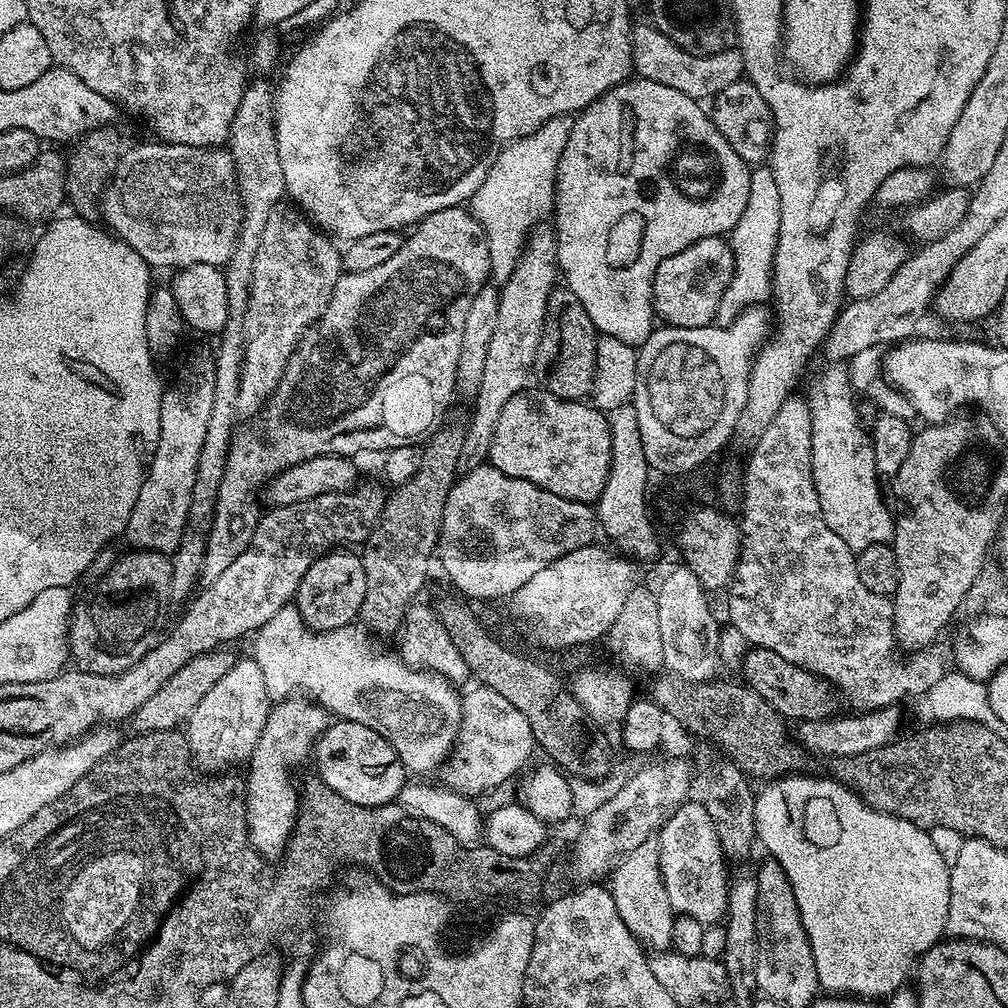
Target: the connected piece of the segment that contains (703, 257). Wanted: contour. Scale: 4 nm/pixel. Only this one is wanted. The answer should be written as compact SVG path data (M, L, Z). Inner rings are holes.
M702 238L658 266L652 287L652 307L665 325L673 328L707 328L715 321L722 294L732 277L734 254L727 239Z

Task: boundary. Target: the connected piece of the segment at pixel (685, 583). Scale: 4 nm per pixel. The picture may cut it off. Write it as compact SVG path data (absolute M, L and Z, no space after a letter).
M678 564L670 571L656 590L658 602L658 626L661 627L663 669L672 677L685 685L709 683L718 662L720 663L720 633L722 626L718 624L708 602L709 595L698 582L697 576L685 564Z

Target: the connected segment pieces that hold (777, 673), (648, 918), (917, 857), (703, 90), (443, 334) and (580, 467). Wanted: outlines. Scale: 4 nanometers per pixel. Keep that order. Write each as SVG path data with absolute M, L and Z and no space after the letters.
M749 647L739 661L738 667L744 675L743 683L755 690L762 698L766 698L766 702L774 706L776 713L784 717L785 721L826 720L837 715L837 693L833 685L820 679L813 672L800 668L797 664L786 662L786 658L782 658L782 654L774 650Z
M649 840L627 855L609 877L608 889L614 898L619 917L626 923L632 936L649 951L663 952L671 949L676 913L670 906L669 895L662 882L657 843Z
M789 774L786 776L779 777L771 782L765 783L764 788L755 793L756 797L756 809L754 810L754 818L756 819L756 840L762 847L768 851L767 855L778 862L778 866L782 866L782 870L786 874L786 878L790 882L790 886L794 890L794 902L798 902L798 914L802 918L802 926L806 930L806 938L810 942L810 950L814 954L814 970L818 974L818 982L820 983L820 988L823 989L825 993L834 996L847 996L849 998L859 998L861 1000L871 1000L873 1002L883 1001L885 998L889 998L894 995L901 987L906 984L909 979L910 973L917 967L918 961L921 956L924 955L926 950L930 950L935 944L940 943L942 937L945 935L944 927L946 926L946 914L950 910L950 864L946 859L944 861L944 856L942 853L936 849L936 844L931 840L929 833L925 829L920 828L914 822L906 822L902 818L897 816L891 816L885 812L879 812L874 810L870 805L867 804L863 798L853 792L852 789L847 788L845 784L840 783L839 780L835 778L829 778L827 775L824 776L800 776L804 774Z
M651 22L633 23L632 67L639 79L662 82L662 86L682 90L682 94L686 94L691 100L701 102L716 97L722 90L726 90L726 86L738 82L745 75L744 56L739 47L733 46L725 52L709 56L695 56L693 52L688 52L670 38L666 38L666 34L659 32Z
M457 206L438 210L420 221L407 233L404 245L400 247L398 254L394 254L394 258L382 262L382 266L373 266L371 270L341 275L340 281L334 286L328 305L324 308L324 313L300 339L300 344L294 350L278 386L272 391L271 396L268 397L268 403L262 409L264 436L268 440L259 440L252 432L246 433L241 440L240 437L233 439L224 471L224 481L222 482L224 488L218 490L215 514L212 515L211 529L208 531L208 549L204 551L204 567L202 569L205 577L211 578L222 574L222 570L226 570L226 566L230 566L230 562L234 562L234 558L238 558L239 554L242 554L242 551L249 546L250 539L257 528L257 522L262 515L261 509L257 508L260 490L252 488L252 484L263 485L288 467L322 455L356 458L359 452L378 451L377 453L379 453L381 450L387 449L390 444L390 441L384 436L389 436L392 442L412 442L417 439L415 436L420 436L423 432L431 433L441 423L441 421L439 422L440 415L447 410L448 403L452 400L452 392L457 391L456 367L458 366L458 354L462 350L462 329L466 326L466 312L470 310L470 302L474 302L478 290L482 290L484 285L489 283L491 271L490 250L484 227L477 222L467 207Z
M543 390L513 395L502 408L490 446L490 464L510 478L524 479L567 500L596 502L611 470L609 417L591 403L563 400Z

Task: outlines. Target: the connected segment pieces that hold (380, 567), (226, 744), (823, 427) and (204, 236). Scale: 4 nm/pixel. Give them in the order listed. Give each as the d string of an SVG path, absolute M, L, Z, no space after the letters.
M443 428L433 431L432 441L423 445L418 474L399 485L393 491L396 493L385 499L384 513L362 545L366 596L359 615L373 633L399 633L404 616L428 580L428 563L434 560L433 549L431 552L428 544L435 545L439 541L446 498L458 479L458 458L464 438L460 428Z
M255 658L237 659L235 666L212 687L210 694L206 694L206 698L202 698L202 702L198 702L198 706L188 716L186 735L193 761L208 774L219 773L216 772L219 768L232 768L235 764L247 765L248 759L254 754L254 746L258 746L258 738L266 726L269 711L270 697L266 690L266 678L262 678L258 662Z
M843 371L828 372L825 376L820 376L816 380L816 385L812 388L812 396L810 395L810 403L812 405L812 477L814 478L814 486L818 492L818 502L822 506L822 514L826 518L826 526L830 526L830 530L834 530L834 534L838 534L838 538L842 538L842 542L846 542L846 546L850 546L855 553L866 550L866 546L874 546L875 544L886 544L891 541L894 531L894 515L890 509L884 505L884 496L880 493L881 477L876 474L874 466L874 450L872 449L871 435L866 431L865 425L861 423L859 415L856 412L857 401L854 397L854 391L849 384L847 375Z
M151 143L129 147L121 156L118 170L100 197L100 211L103 219L108 219L107 227L156 270L179 270L195 264L227 264L240 239L240 219L244 213L231 151L224 146L195 148L185 144Z

